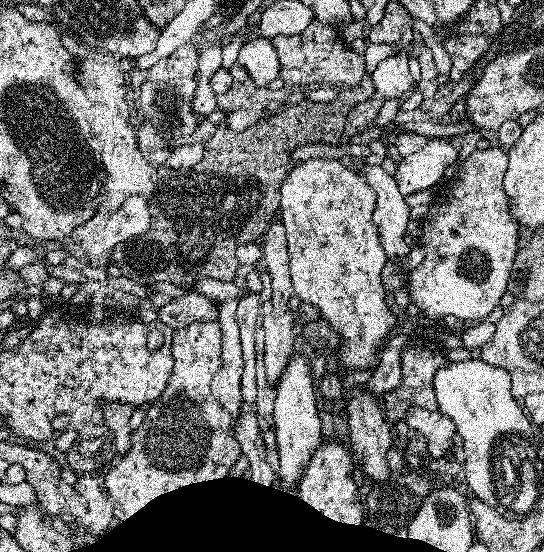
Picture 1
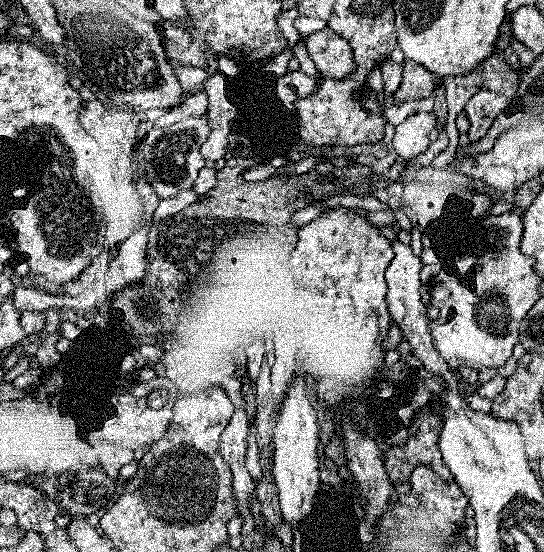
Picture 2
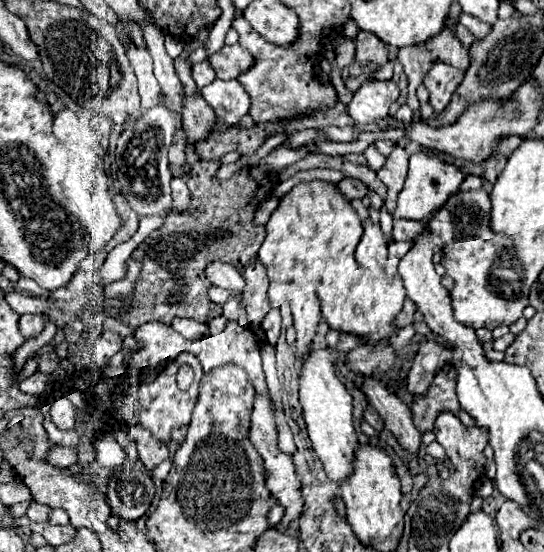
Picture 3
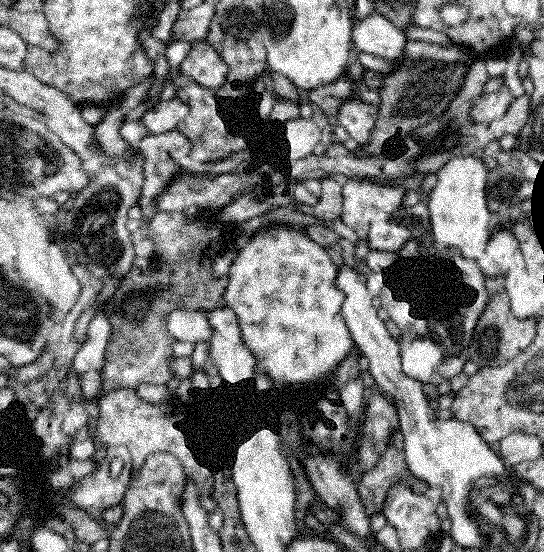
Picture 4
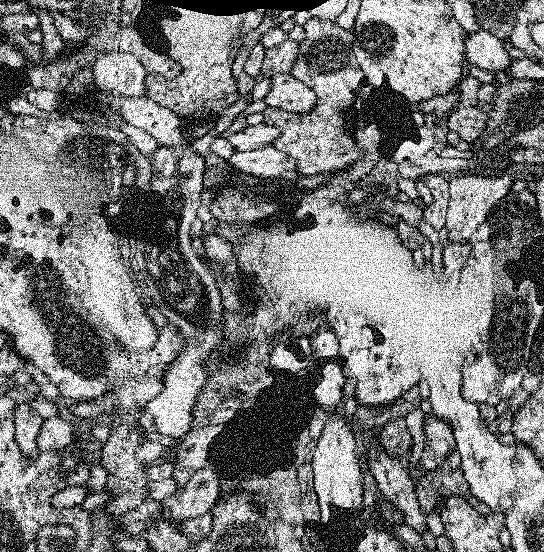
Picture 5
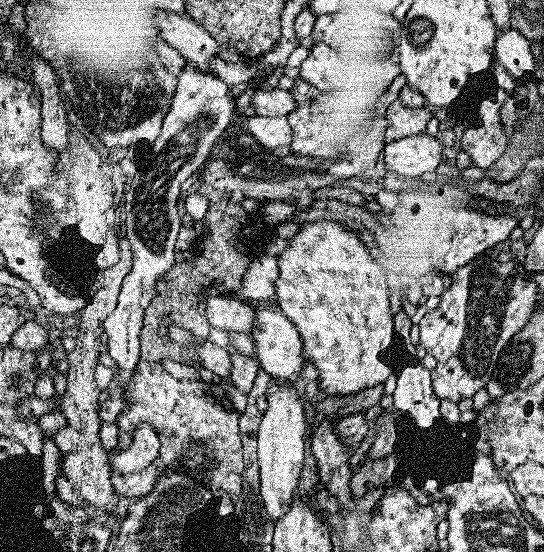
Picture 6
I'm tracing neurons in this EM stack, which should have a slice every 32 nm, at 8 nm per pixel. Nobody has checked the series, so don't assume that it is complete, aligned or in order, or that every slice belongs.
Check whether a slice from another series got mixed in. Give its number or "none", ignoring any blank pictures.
none

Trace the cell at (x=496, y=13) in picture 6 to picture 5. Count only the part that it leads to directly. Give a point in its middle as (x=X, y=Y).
(x=458, y=1)

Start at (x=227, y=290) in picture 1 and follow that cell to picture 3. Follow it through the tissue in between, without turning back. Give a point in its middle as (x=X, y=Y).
(x=190, y=328)

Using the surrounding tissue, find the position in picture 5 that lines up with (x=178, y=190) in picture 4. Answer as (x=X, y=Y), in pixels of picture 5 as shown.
(x=243, y=196)

